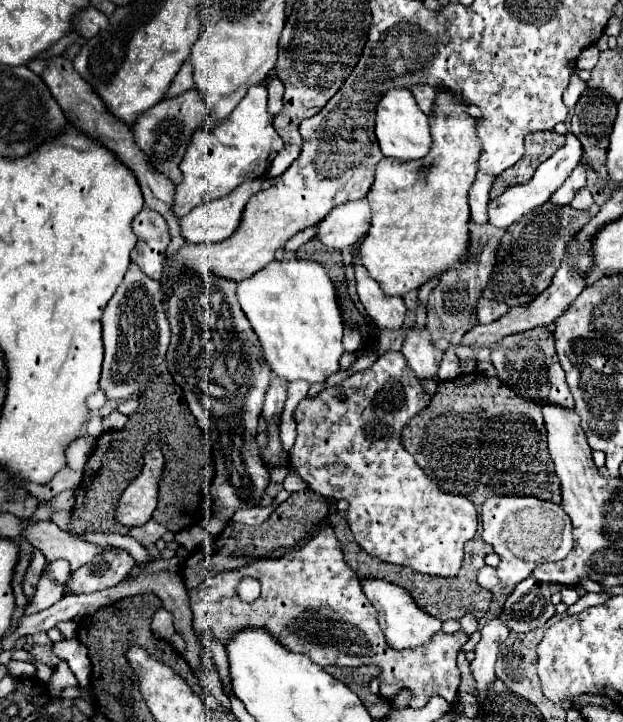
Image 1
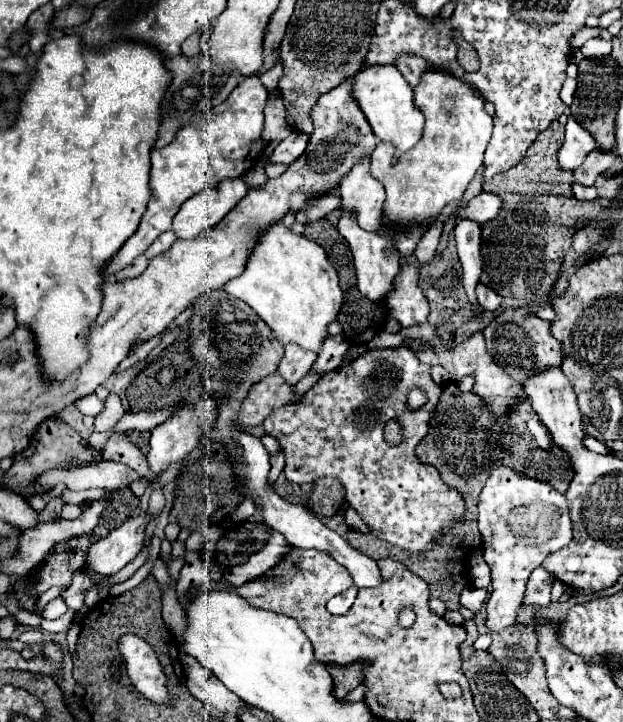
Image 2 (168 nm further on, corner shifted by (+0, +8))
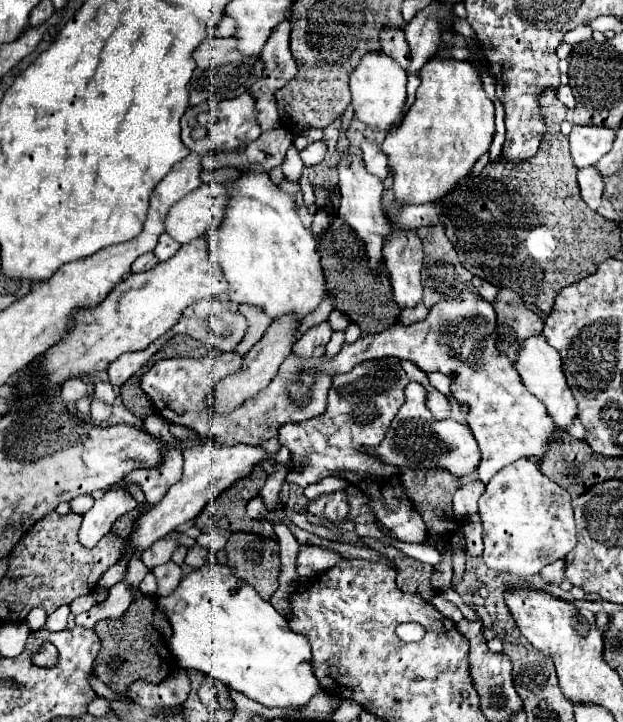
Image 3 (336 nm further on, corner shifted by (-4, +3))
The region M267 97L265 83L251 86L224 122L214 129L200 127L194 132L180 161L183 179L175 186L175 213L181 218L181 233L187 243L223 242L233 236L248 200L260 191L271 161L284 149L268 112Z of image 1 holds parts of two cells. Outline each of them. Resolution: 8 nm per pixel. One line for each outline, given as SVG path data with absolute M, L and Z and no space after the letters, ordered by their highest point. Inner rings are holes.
M265 83L251 86L242 101L224 122L214 129L200 127L194 132L190 145L180 161L183 179L176 187L175 213L184 217L196 206L229 196L247 179L264 178L278 152L284 149L282 138L273 126L273 115L267 108Z
M263 178L247 179L240 184L229 196L217 198L196 206L180 219L181 233L183 238L190 244L223 242L234 232L242 221L243 212L253 194L257 194L262 186Z

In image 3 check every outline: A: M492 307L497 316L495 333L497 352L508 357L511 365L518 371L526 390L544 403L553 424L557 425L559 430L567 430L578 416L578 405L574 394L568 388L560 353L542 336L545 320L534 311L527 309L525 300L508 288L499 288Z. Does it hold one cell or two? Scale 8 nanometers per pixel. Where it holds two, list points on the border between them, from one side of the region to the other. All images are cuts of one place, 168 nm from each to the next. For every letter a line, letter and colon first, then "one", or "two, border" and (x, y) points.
A: two, border (541, 335), (530, 336), (520, 346), (513, 365)

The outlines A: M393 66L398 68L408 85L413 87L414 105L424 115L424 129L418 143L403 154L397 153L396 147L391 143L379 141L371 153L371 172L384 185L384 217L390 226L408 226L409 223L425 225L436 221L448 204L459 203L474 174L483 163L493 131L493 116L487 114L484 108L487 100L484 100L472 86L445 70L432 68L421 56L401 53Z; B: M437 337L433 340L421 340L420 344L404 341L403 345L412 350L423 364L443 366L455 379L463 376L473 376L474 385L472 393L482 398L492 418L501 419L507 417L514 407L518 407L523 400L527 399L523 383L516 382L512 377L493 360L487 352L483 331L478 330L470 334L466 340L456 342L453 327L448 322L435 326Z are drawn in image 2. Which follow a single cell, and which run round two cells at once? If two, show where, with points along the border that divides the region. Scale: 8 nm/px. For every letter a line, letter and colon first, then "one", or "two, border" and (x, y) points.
A: two, border (430, 67), (419, 77), (419, 81), (414, 87)
B: one

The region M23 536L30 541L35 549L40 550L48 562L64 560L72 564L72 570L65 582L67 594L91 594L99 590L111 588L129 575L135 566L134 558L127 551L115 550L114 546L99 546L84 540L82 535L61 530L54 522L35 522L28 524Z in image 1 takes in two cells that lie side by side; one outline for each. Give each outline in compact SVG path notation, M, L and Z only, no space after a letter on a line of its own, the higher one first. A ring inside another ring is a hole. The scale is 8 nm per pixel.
M35 522L28 524L23 536L35 549L40 550L48 562L64 560L77 570L83 564L92 561L105 550L115 550L114 546L99 546L84 540L82 535L61 530L54 522Z
M105 550L92 561L70 572L65 582L67 594L91 594L111 588L129 575L135 566L134 558L124 550Z

